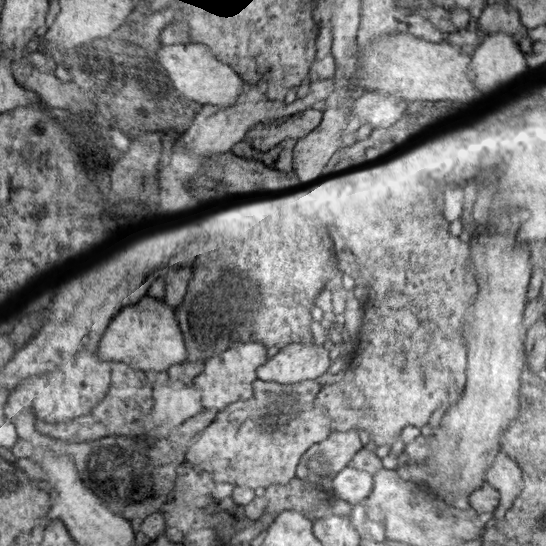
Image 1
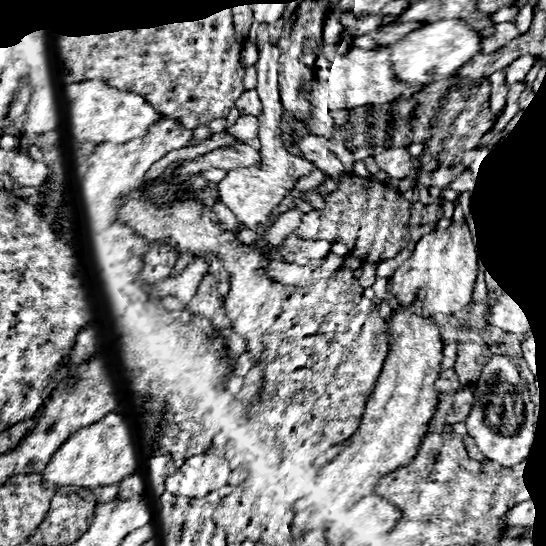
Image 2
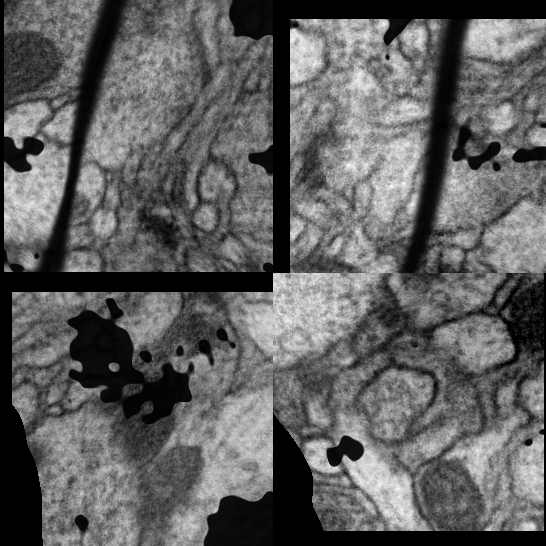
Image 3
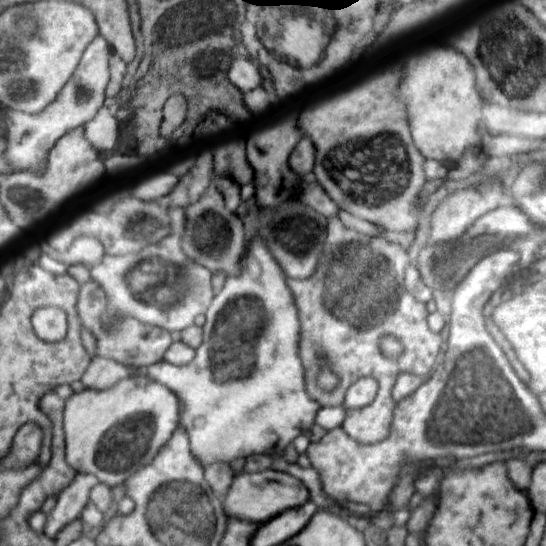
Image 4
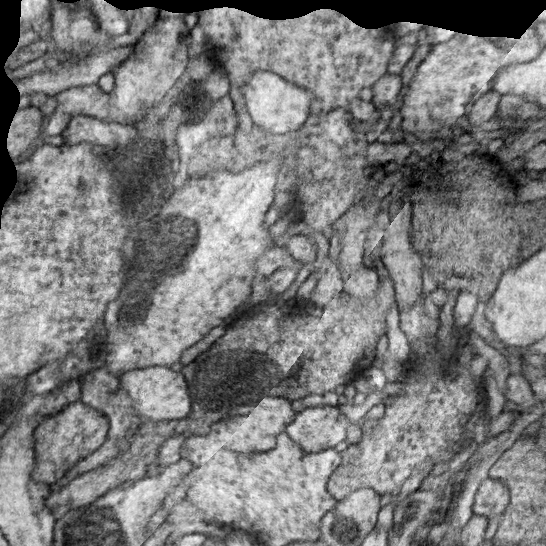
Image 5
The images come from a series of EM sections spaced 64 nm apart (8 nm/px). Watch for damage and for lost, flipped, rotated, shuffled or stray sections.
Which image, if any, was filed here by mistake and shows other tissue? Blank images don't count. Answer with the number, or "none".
4

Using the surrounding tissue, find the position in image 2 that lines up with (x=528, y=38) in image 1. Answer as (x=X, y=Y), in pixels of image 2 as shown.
(x=488, y=22)

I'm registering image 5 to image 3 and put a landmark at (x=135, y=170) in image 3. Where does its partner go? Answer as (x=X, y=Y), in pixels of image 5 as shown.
(x=412, y=493)

